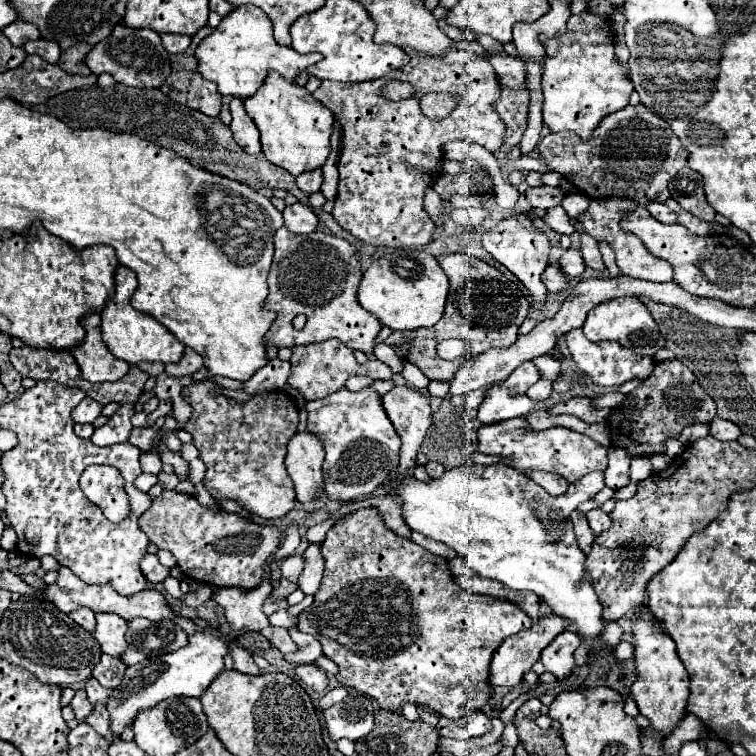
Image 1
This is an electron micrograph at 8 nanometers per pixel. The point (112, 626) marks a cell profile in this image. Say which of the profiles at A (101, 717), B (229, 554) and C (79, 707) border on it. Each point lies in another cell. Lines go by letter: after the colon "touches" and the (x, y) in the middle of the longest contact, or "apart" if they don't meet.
A: apart
B: apart
C: apart

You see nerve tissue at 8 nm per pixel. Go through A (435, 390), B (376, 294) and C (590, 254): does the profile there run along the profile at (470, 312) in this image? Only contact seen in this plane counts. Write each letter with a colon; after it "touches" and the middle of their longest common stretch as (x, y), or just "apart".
A: touches (440, 380)
B: touches (445, 303)
C: apart

